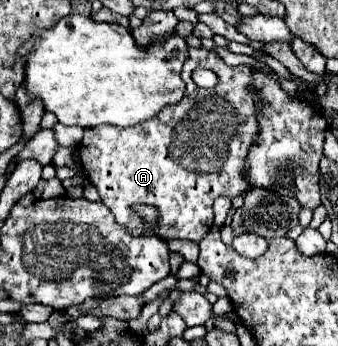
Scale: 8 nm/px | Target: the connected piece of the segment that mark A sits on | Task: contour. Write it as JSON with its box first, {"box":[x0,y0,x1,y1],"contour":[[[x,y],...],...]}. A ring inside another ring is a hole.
{"box":[79,48,263,242],"contour":[[[191,48],[189,50],[189,60],[185,62],[185,72],[181,74],[181,78],[187,82],[187,90],[185,90],[185,98],[179,102],[179,106],[173,106],[173,112],[169,114],[169,108],[163,110],[163,114],[159,114],[159,118],[151,118],[151,122],[141,122],[139,126],[131,126],[131,128],[123,128],[119,130],[117,126],[97,126],[97,128],[91,128],[91,130],[85,130],[85,136],[81,140],[81,146],[79,146],[79,154],[81,154],[81,162],[83,162],[83,170],[85,174],[89,176],[91,184],[97,188],[99,196],[101,196],[101,202],[115,214],[115,220],[119,224],[123,224],[131,232],[139,236],[139,234],[145,234],[147,232],[147,223],[143,220],[137,212],[135,212],[131,206],[133,204],[151,204],[157,208],[159,212],[159,236],[165,238],[165,240],[173,240],[173,238],[189,238],[193,242],[199,242],[213,226],[213,200],[219,198],[219,196],[241,196],[249,190],[249,180],[247,180],[247,152],[253,144],[253,138],[259,134],[259,122],[257,122],[257,110],[259,106],[263,106],[261,102],[255,102],[255,90],[253,90],[253,70],[249,66],[237,66],[237,68],[231,68],[223,62],[223,58],[215,52],[215,50],[205,50],[205,48]],[[195,66],[205,66],[205,68],[213,68],[213,72],[217,72],[219,76],[219,86],[217,88],[199,88],[193,78],[191,78],[191,72],[195,70]]]}

